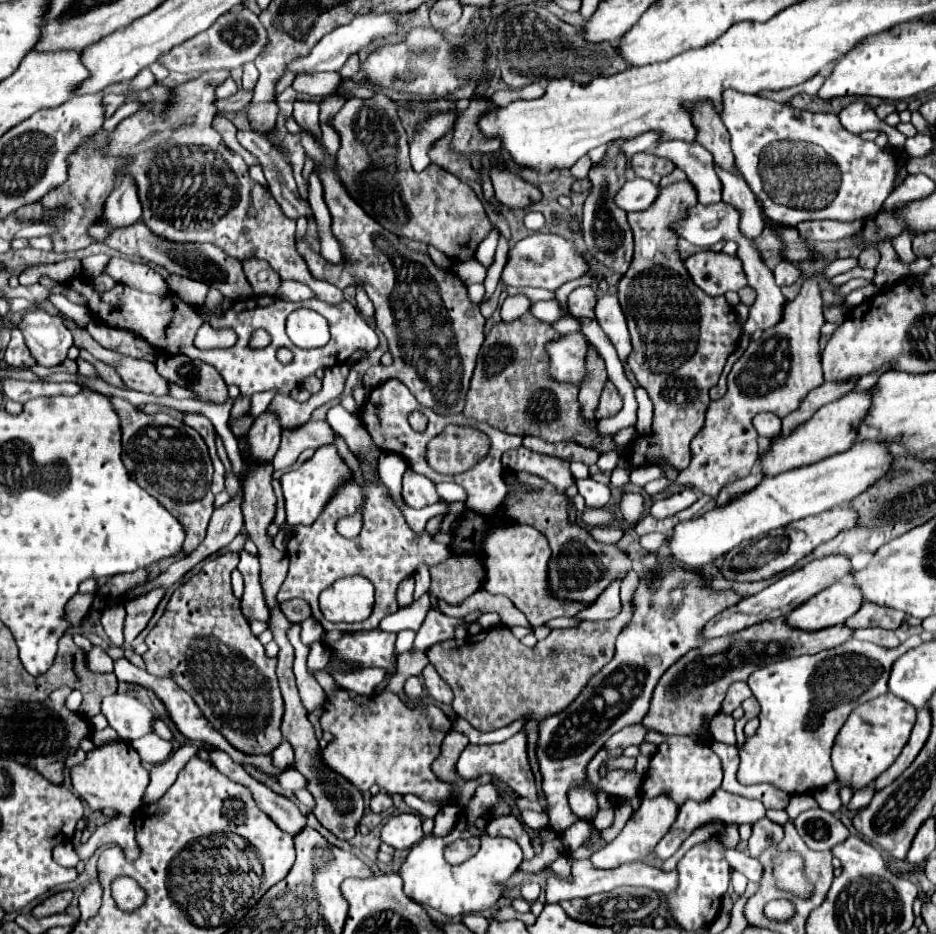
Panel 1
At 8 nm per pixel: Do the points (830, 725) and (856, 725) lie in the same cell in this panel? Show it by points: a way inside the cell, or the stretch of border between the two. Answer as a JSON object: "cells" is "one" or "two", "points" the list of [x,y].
{"cells":"two","points":[[835,780],[837,775],[831,762],[831,750],[843,724],[846,723],[856,707],[889,692]]}

